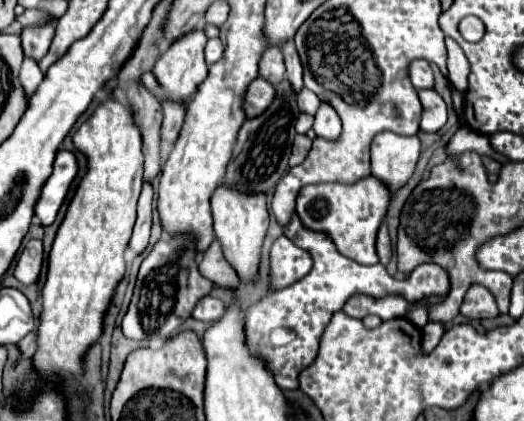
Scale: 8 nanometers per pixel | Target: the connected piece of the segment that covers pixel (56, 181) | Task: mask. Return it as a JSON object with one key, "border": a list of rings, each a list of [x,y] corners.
{"border":[[[58,151],[56,161],[54,161],[54,171],[50,179],[44,183],[42,195],[34,209],[36,217],[42,221],[44,227],[54,223],[76,175],[78,175],[76,155],[72,151]]]}

